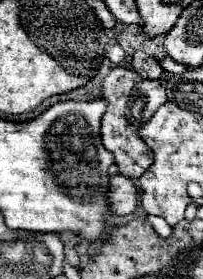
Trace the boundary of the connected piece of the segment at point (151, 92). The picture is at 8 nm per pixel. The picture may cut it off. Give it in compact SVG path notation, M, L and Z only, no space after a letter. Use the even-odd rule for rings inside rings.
M117 66L103 80L101 96L109 100L109 108L101 120L103 146L115 154L115 162L117 162L121 174L125 174L129 178L139 178L153 164L153 150L141 140L139 130L143 124L147 124L153 118L155 110L167 102L165 80L163 78L145 80L145 78L139 78L137 72Z

